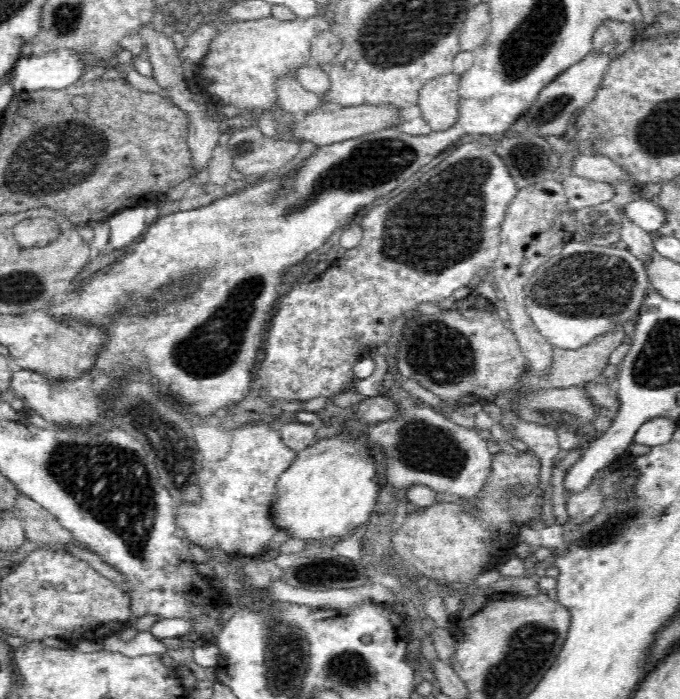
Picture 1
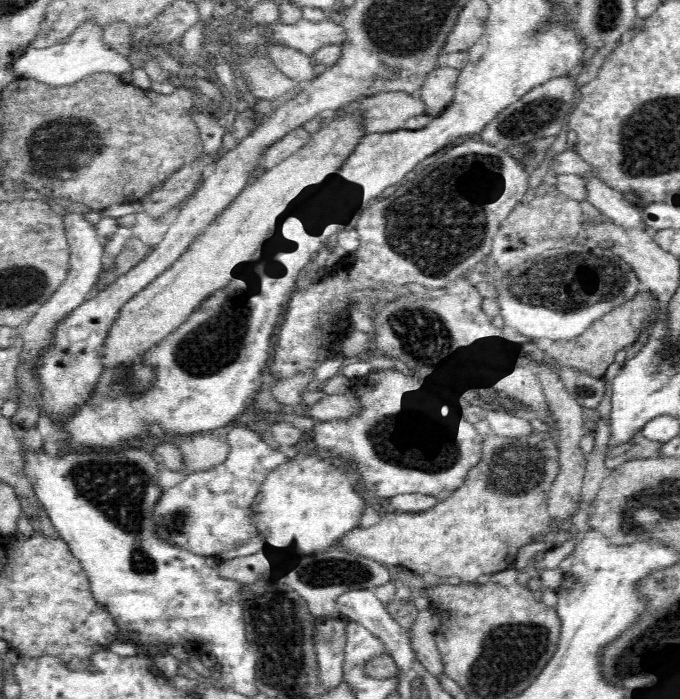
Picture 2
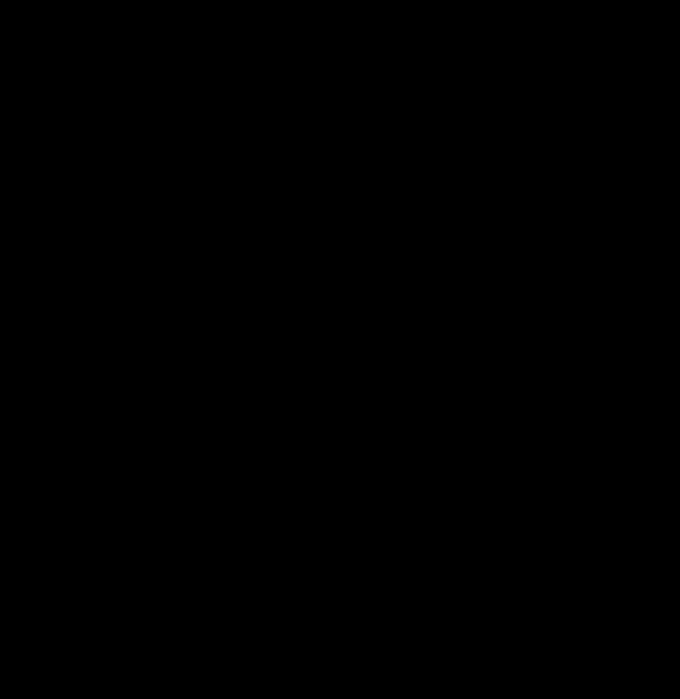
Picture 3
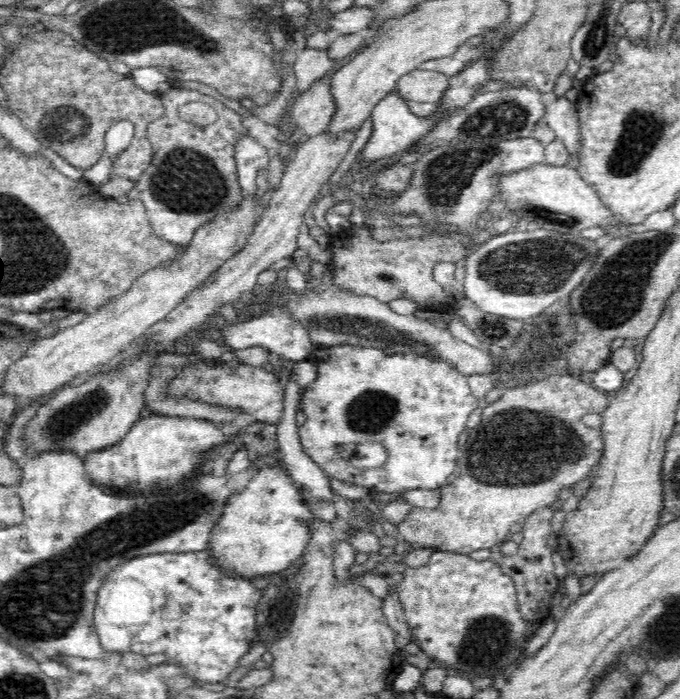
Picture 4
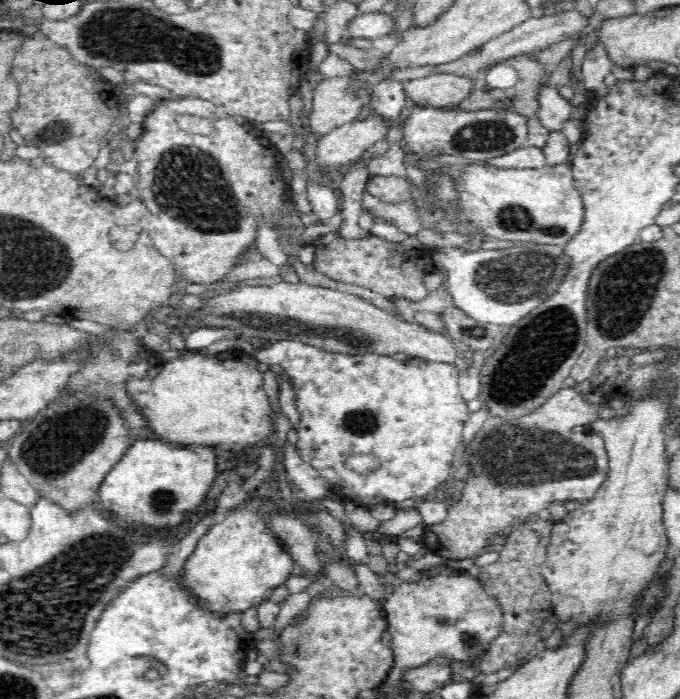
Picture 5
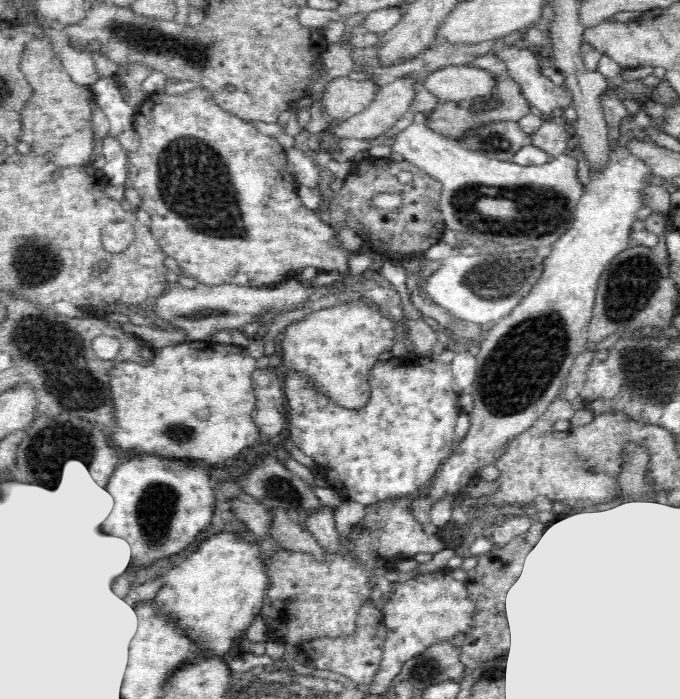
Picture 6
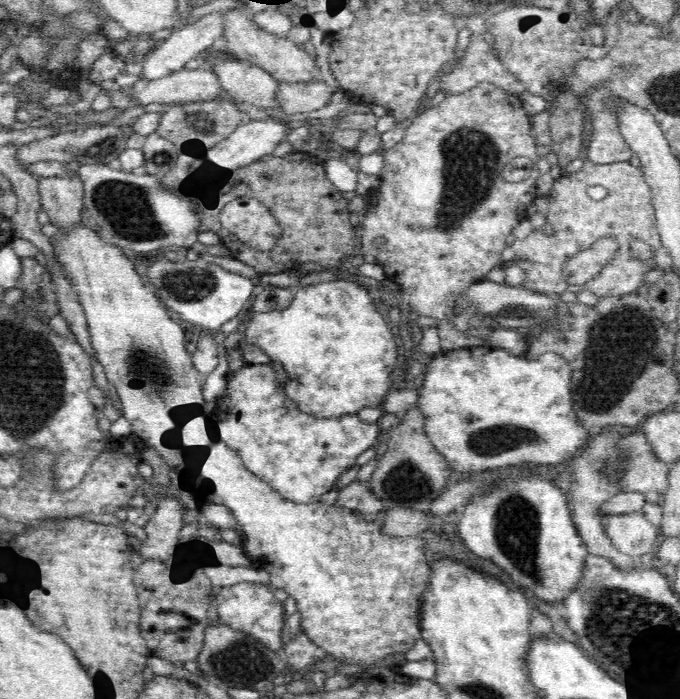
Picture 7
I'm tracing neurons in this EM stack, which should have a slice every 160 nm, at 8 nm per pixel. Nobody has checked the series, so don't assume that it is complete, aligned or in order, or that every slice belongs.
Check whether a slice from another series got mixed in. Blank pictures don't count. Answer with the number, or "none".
none

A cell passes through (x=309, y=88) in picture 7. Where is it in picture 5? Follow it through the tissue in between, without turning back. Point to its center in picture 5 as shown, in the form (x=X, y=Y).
(x=334, y=105)

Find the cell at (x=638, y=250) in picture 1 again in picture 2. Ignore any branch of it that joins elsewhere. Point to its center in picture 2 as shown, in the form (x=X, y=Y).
(x=616, y=207)

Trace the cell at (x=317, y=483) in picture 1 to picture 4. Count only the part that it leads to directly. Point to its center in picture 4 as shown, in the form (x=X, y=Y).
(x=265, y=528)

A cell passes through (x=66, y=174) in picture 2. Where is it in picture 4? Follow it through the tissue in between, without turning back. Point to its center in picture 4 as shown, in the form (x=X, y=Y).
(x=68, y=97)

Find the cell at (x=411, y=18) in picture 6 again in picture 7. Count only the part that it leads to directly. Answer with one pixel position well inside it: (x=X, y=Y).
(x=287, y=63)

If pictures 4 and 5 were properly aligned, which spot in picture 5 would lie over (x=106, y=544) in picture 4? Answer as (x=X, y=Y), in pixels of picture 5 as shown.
(x=104, y=554)

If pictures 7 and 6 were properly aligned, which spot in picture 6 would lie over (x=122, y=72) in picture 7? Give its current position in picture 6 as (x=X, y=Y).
(x=543, y=67)

